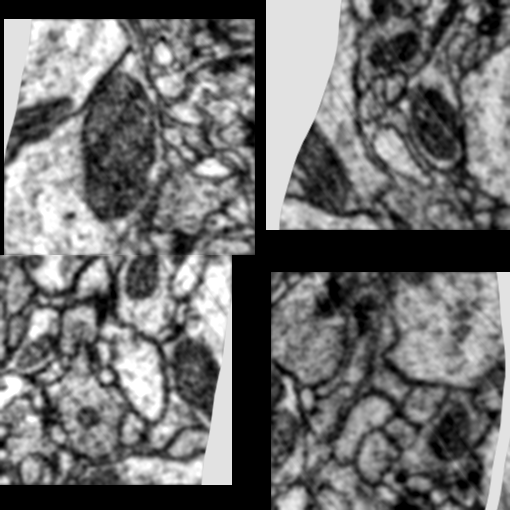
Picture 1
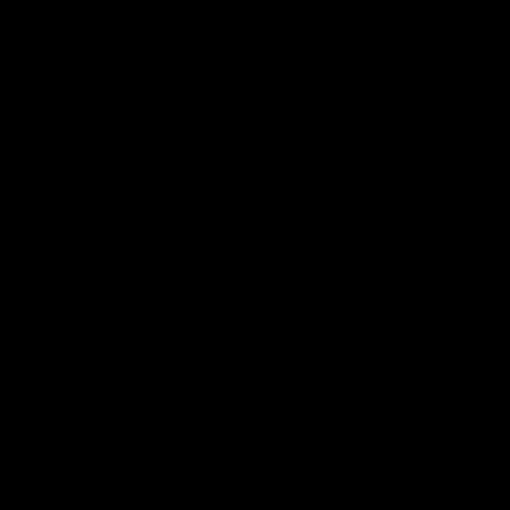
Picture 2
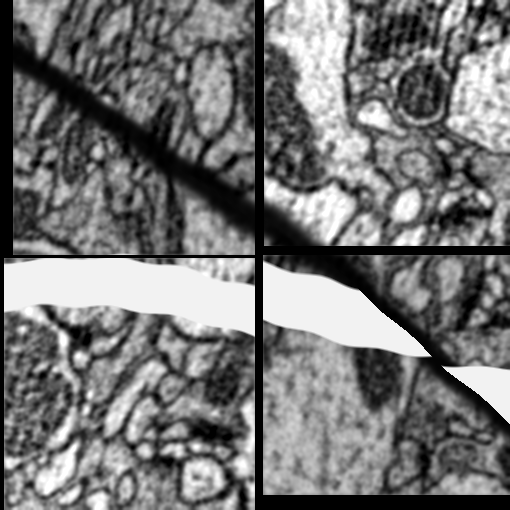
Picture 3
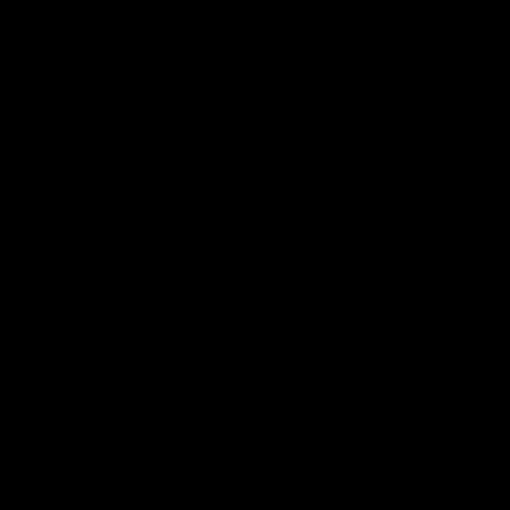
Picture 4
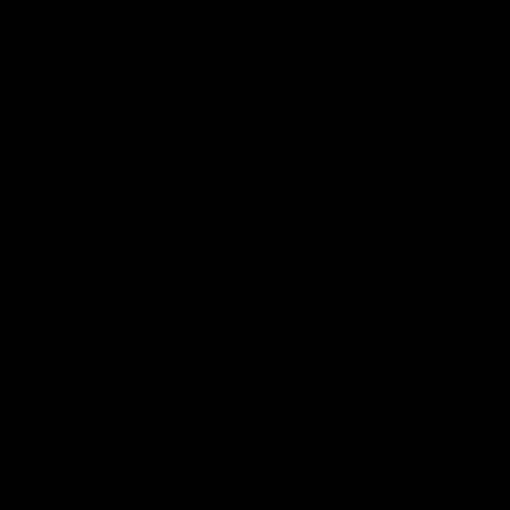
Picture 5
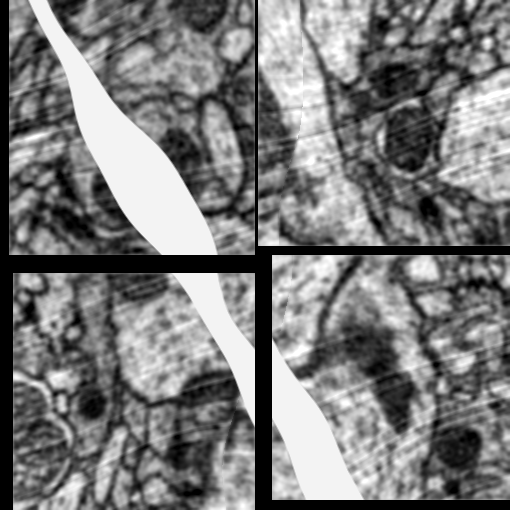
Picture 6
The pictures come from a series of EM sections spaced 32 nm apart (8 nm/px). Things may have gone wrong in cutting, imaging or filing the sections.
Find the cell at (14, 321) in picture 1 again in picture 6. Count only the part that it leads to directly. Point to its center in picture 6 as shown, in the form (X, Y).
(28, 107)

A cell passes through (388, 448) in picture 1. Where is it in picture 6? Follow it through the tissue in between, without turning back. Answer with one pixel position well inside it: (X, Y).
(123, 483)

